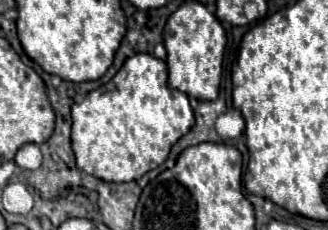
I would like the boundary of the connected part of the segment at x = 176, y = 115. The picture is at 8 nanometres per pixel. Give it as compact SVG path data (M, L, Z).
M138 53L106 85L72 105L72 149L78 169L102 181L134 181L162 165L172 145L194 125L188 95L168 87L166 63Z

